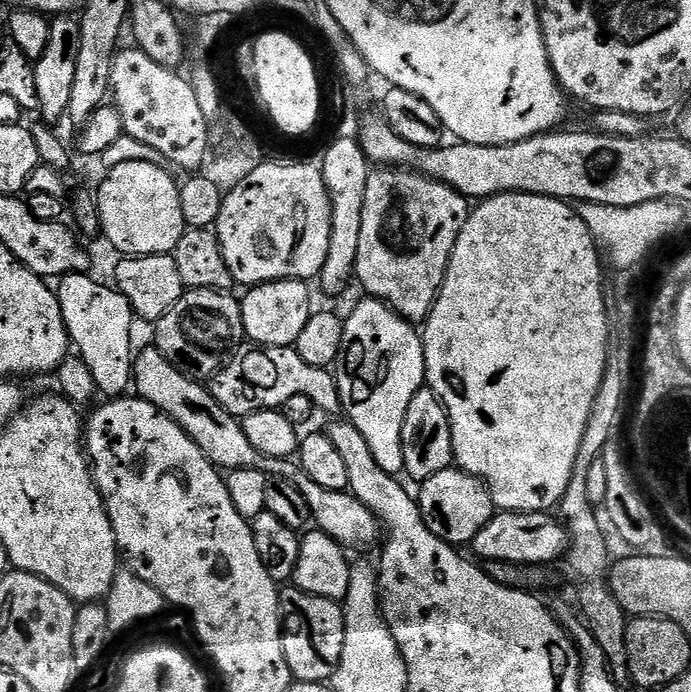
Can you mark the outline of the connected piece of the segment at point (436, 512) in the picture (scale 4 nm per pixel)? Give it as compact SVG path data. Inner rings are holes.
M453 466L434 474L428 480L423 481L419 488L418 503L420 505L420 513L424 515L424 525L438 538L442 538L446 543L453 546L461 546L460 544L464 544L464 546L471 545L474 537L490 523L498 511L498 505L492 495L491 488L483 480L465 472L459 466Z

